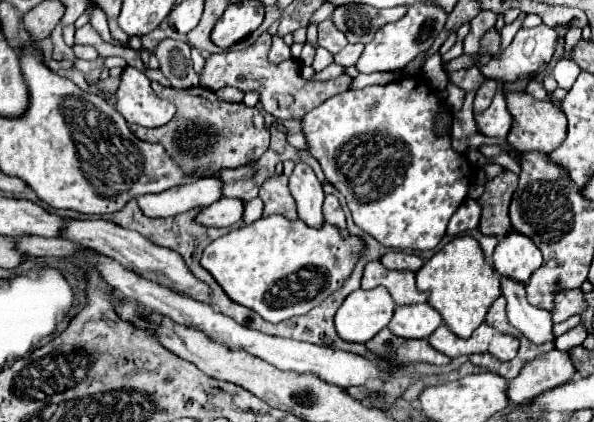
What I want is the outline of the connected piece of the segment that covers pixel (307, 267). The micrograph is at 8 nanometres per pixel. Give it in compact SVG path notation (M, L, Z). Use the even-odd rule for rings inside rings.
M277 214L261 218L243 228L235 228L229 234L211 242L201 256L201 266L217 280L217 284L235 304L257 312L267 322L283 322L291 316L307 314L311 308L331 296L345 282L345 278L349 278L363 248L365 246L361 238L343 238L339 230L335 230L335 226L331 224L323 224L321 228L307 228L299 220L287 222L283 216Z

